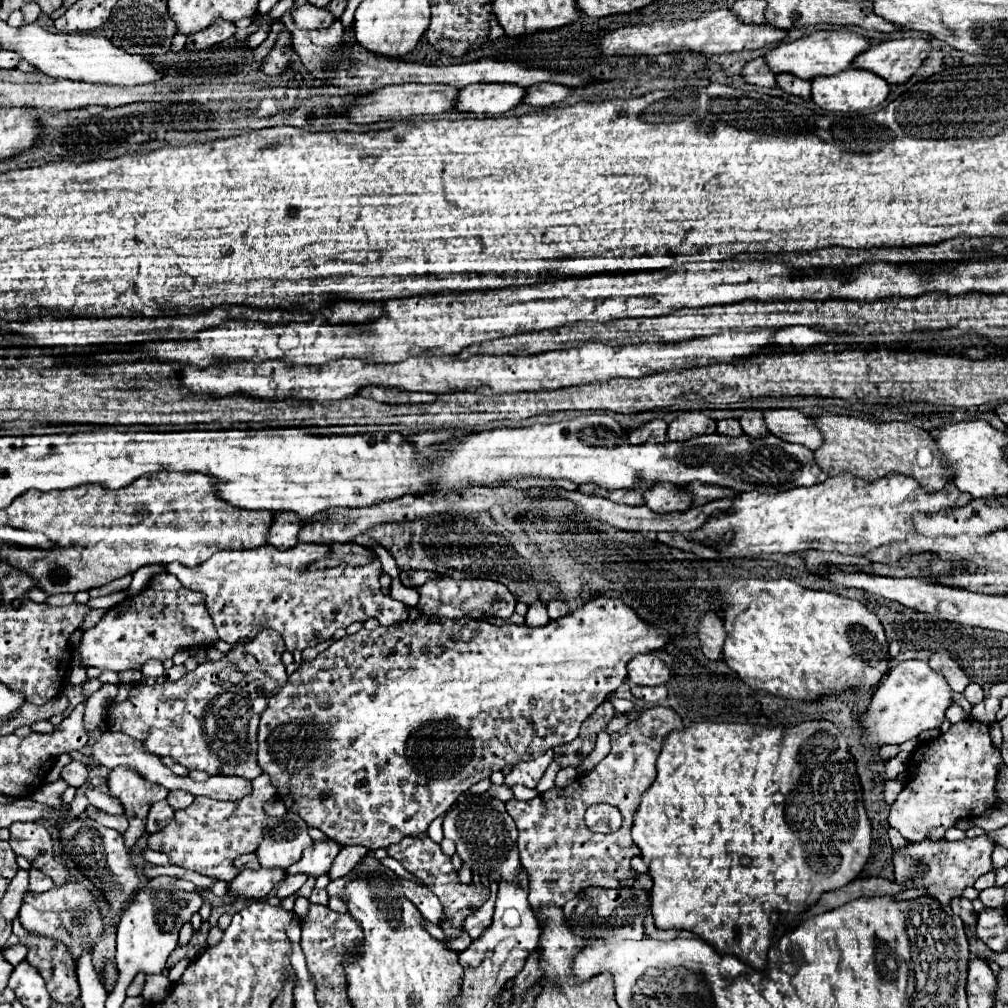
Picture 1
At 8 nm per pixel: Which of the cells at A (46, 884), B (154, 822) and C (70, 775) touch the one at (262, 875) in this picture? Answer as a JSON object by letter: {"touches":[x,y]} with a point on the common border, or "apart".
{"A":"apart","B":"apart","C":"apart"}

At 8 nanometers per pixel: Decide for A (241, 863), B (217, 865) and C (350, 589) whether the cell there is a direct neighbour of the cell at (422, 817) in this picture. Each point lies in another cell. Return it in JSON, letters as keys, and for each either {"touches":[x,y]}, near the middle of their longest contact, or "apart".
{"A":"apart","B":{"touches":[271,782]},"C":{"touches":[393,624]}}

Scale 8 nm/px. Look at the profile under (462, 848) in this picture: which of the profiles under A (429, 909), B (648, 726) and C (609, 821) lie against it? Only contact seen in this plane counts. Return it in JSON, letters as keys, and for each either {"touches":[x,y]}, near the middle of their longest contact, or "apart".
{"A":"apart","B":{"touches":[517,831]},"C":"apart"}

